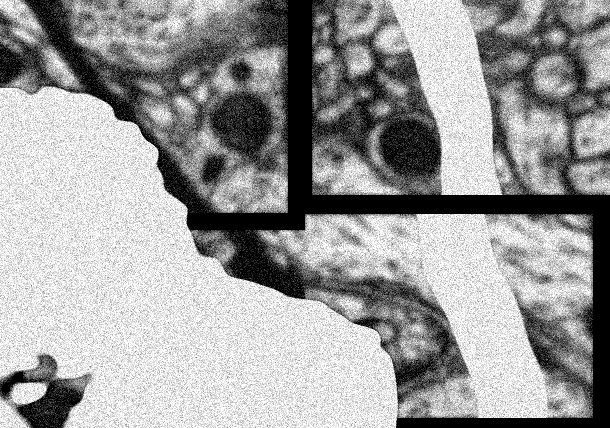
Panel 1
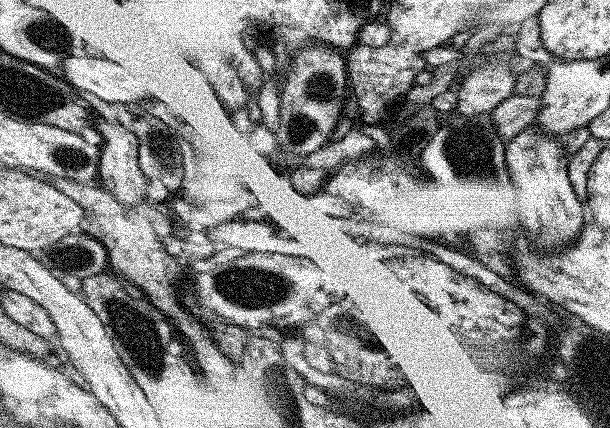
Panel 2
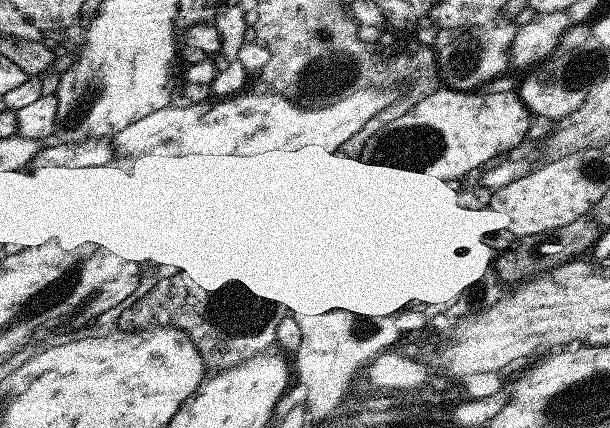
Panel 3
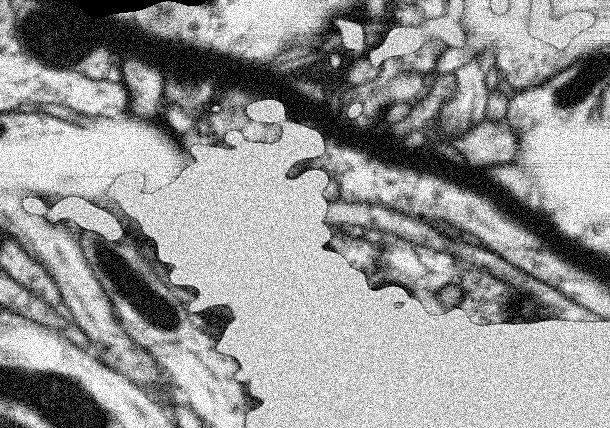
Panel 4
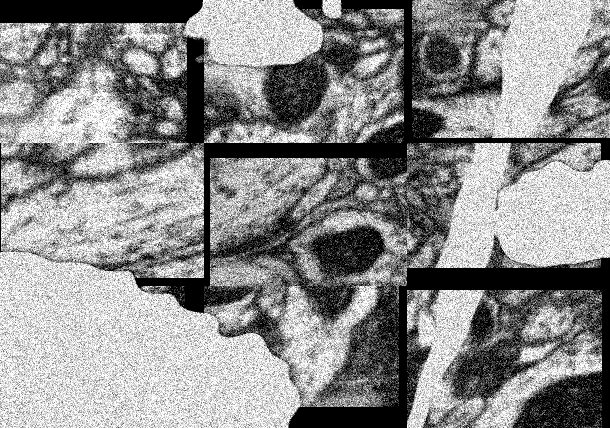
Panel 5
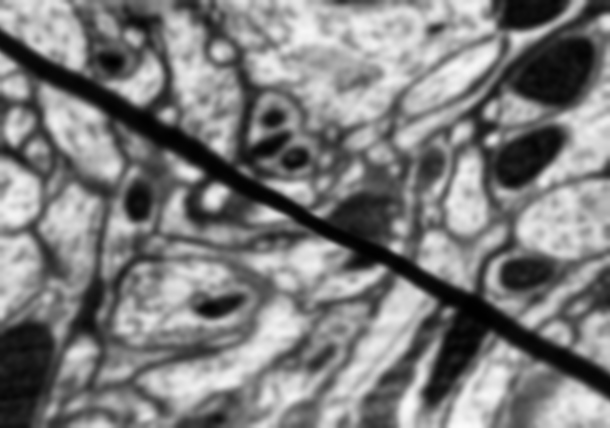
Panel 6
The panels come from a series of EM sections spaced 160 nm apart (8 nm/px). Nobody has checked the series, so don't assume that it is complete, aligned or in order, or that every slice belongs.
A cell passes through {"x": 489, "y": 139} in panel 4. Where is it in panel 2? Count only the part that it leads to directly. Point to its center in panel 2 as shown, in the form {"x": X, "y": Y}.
{"x": 513, "y": 114}

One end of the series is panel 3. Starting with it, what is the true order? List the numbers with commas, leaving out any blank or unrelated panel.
3, 5, 1, 4, 2, 6

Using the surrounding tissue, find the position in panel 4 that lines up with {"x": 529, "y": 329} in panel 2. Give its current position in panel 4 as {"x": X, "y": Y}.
{"x": 523, "y": 315}

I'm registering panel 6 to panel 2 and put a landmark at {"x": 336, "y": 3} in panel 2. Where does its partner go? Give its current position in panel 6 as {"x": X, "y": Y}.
{"x": 270, "y": 27}

